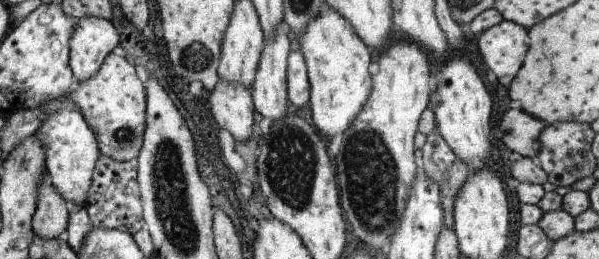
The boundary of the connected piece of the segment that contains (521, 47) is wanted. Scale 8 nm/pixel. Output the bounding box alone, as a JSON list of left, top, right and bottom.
[477,19,528,87]

